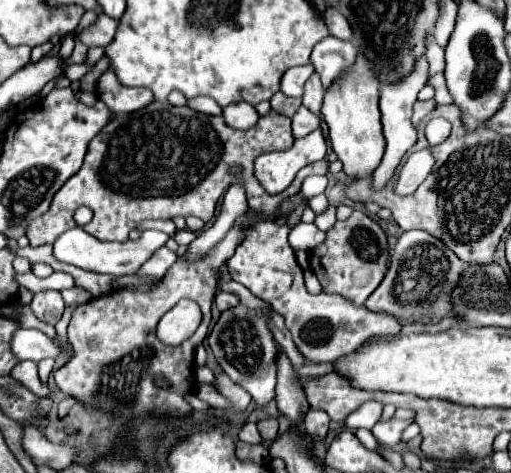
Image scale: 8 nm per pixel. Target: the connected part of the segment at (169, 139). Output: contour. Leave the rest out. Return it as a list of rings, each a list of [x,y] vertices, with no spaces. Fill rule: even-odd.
[[[154,101],[134,113],[118,113],[98,135],[90,141],[82,169],[64,183],[54,195],[50,209],[28,223],[26,237],[30,245],[54,243],[60,233],[76,225],[74,211],[80,205],[92,209],[94,217],[84,231],[96,239],[126,241],[128,233],[144,219],[174,219],[174,217],[200,217],[210,221],[216,203],[230,185],[242,183],[252,209],[274,215],[284,197],[300,191],[308,175],[326,175],[328,161],[321,160],[298,171],[292,181],[292,191],[270,195],[254,177],[254,159],[260,153],[282,151],[293,145],[290,117],[274,109],[260,117],[258,125],[248,131],[230,129],[222,117],[212,117],[184,107],[174,107],[168,101]],[[230,165],[242,165],[240,175],[230,175]]]

